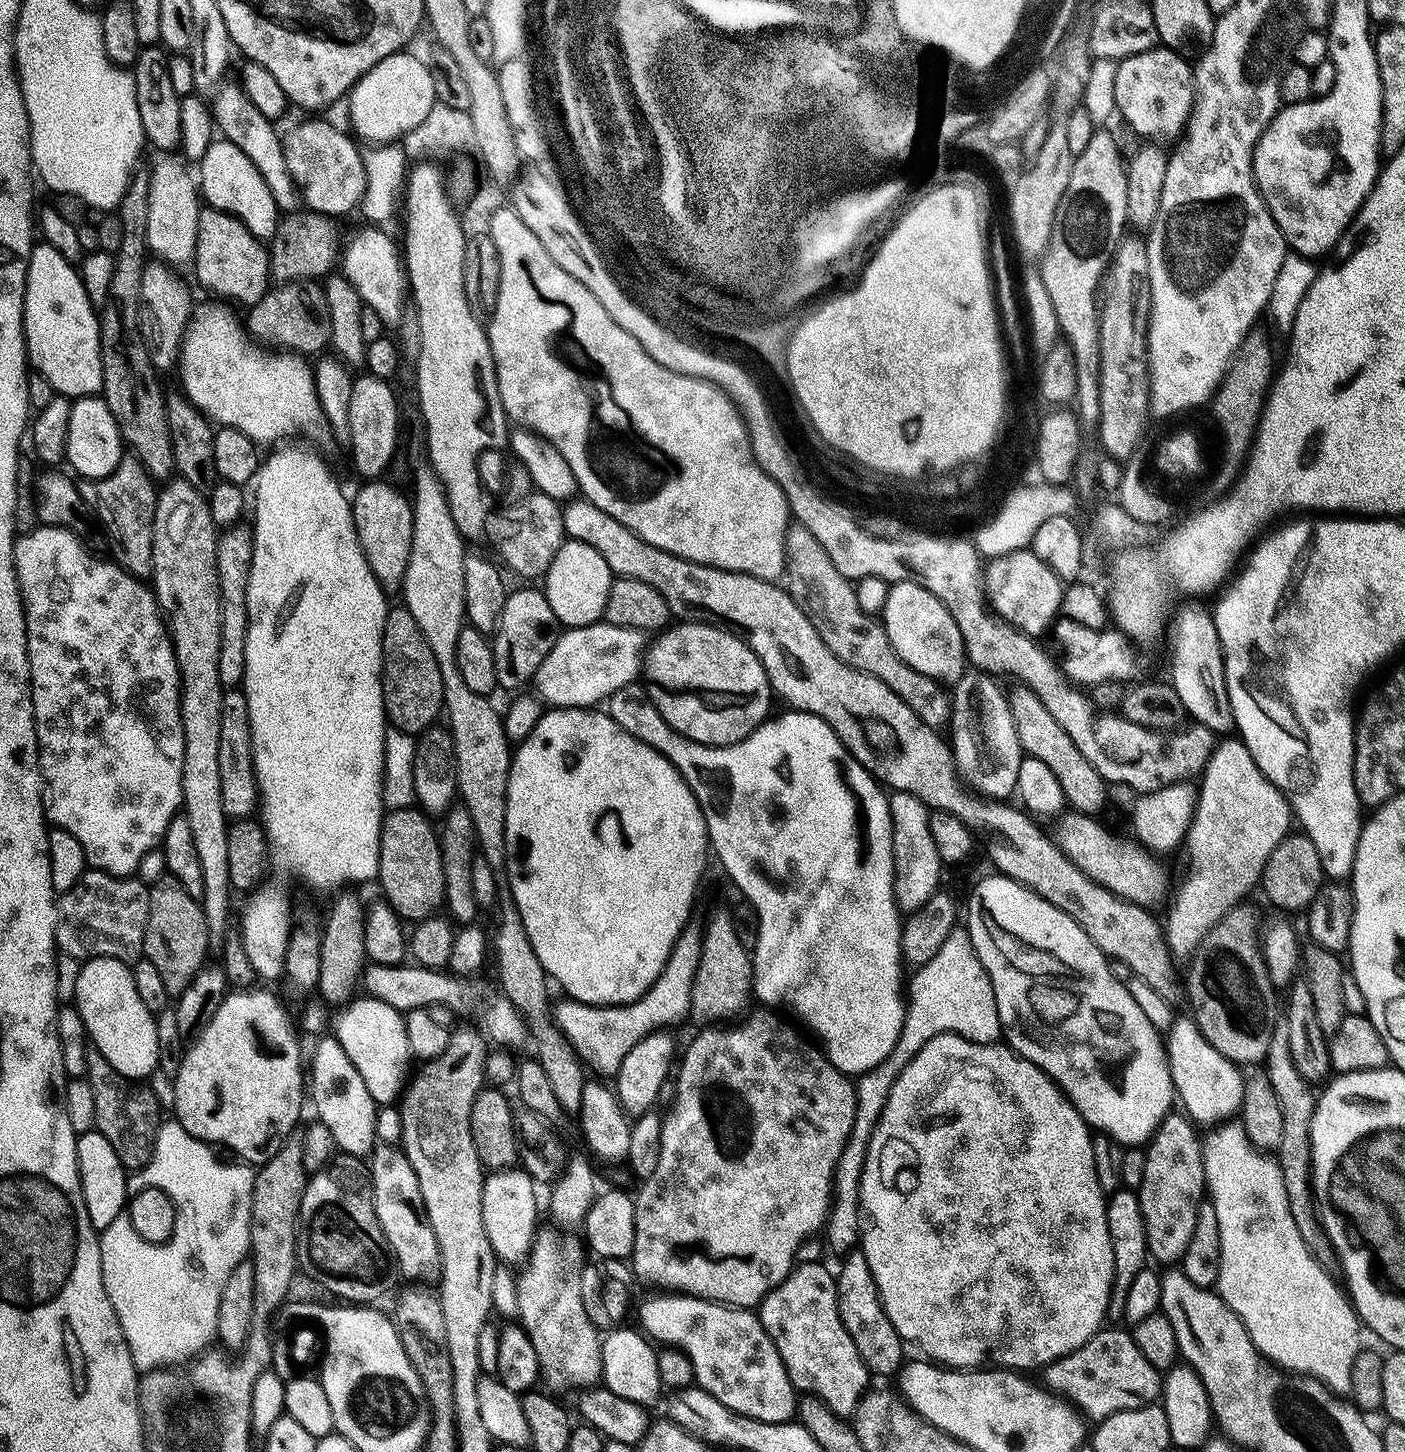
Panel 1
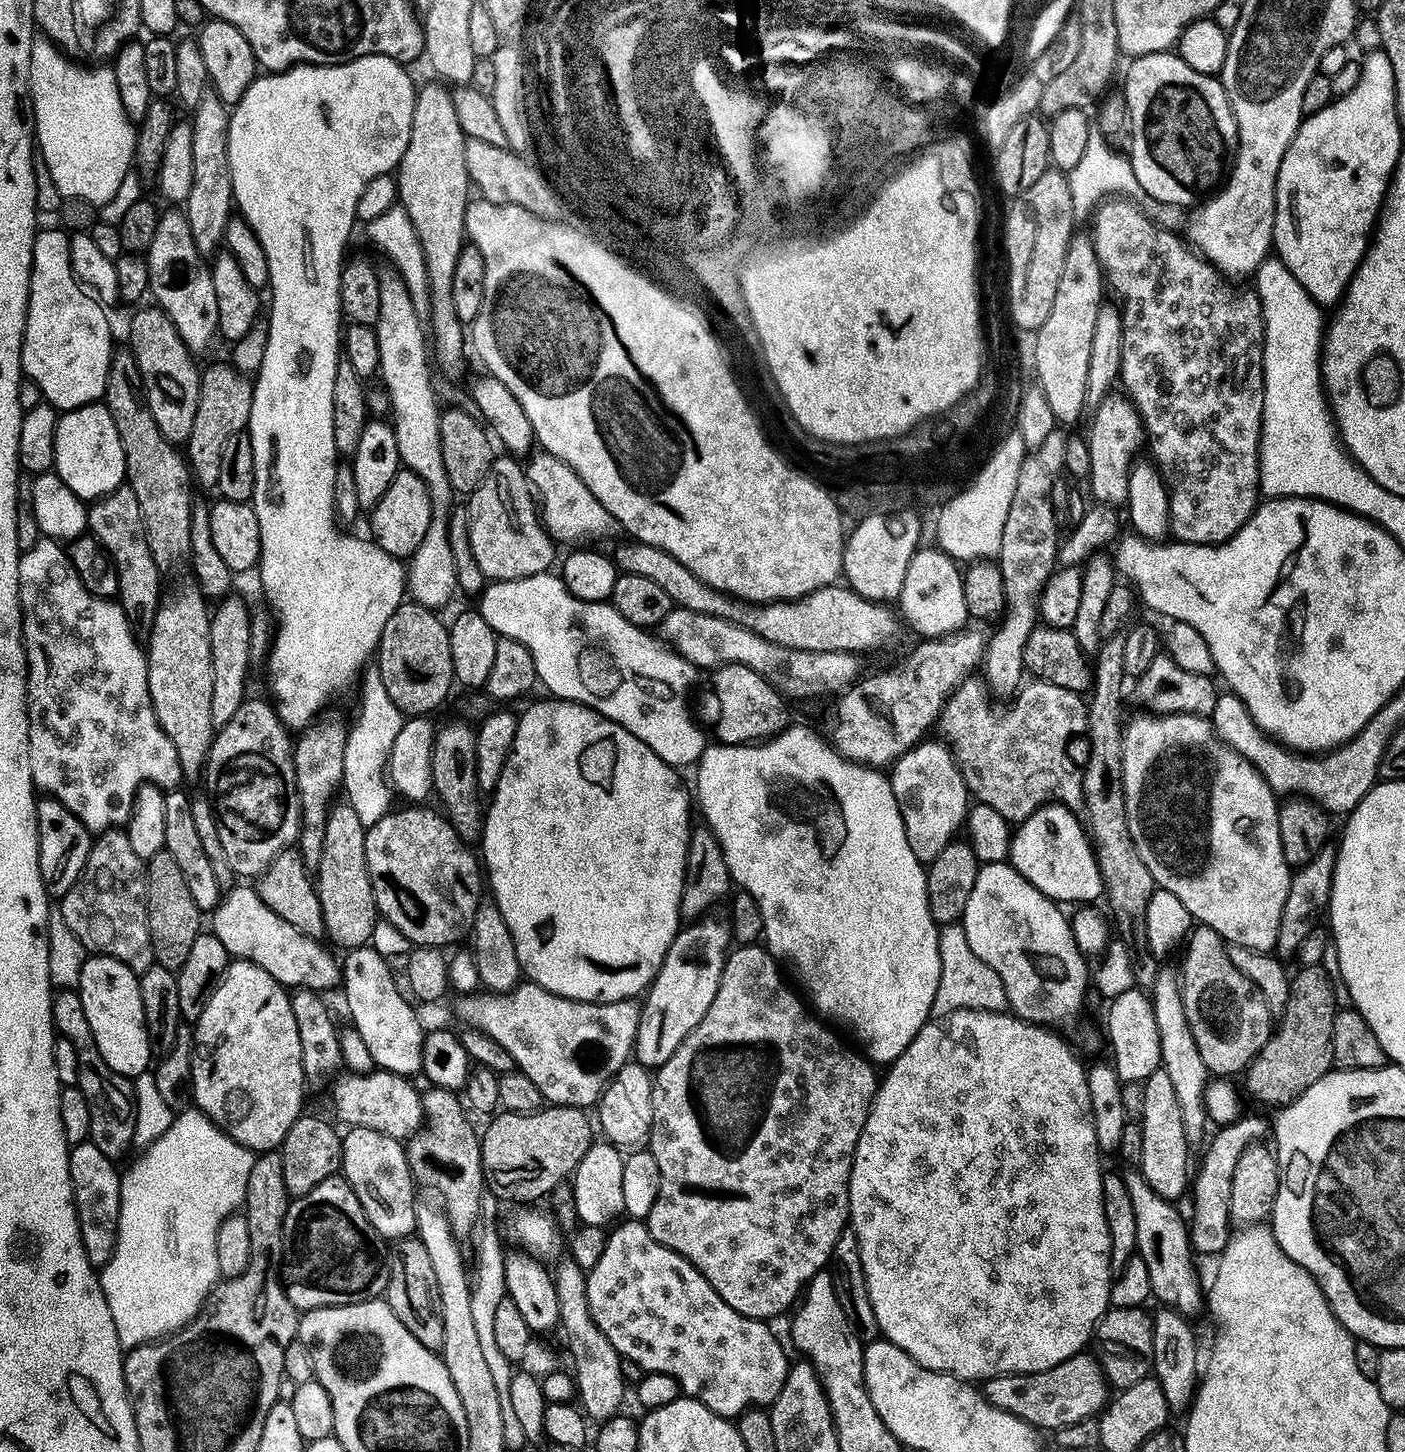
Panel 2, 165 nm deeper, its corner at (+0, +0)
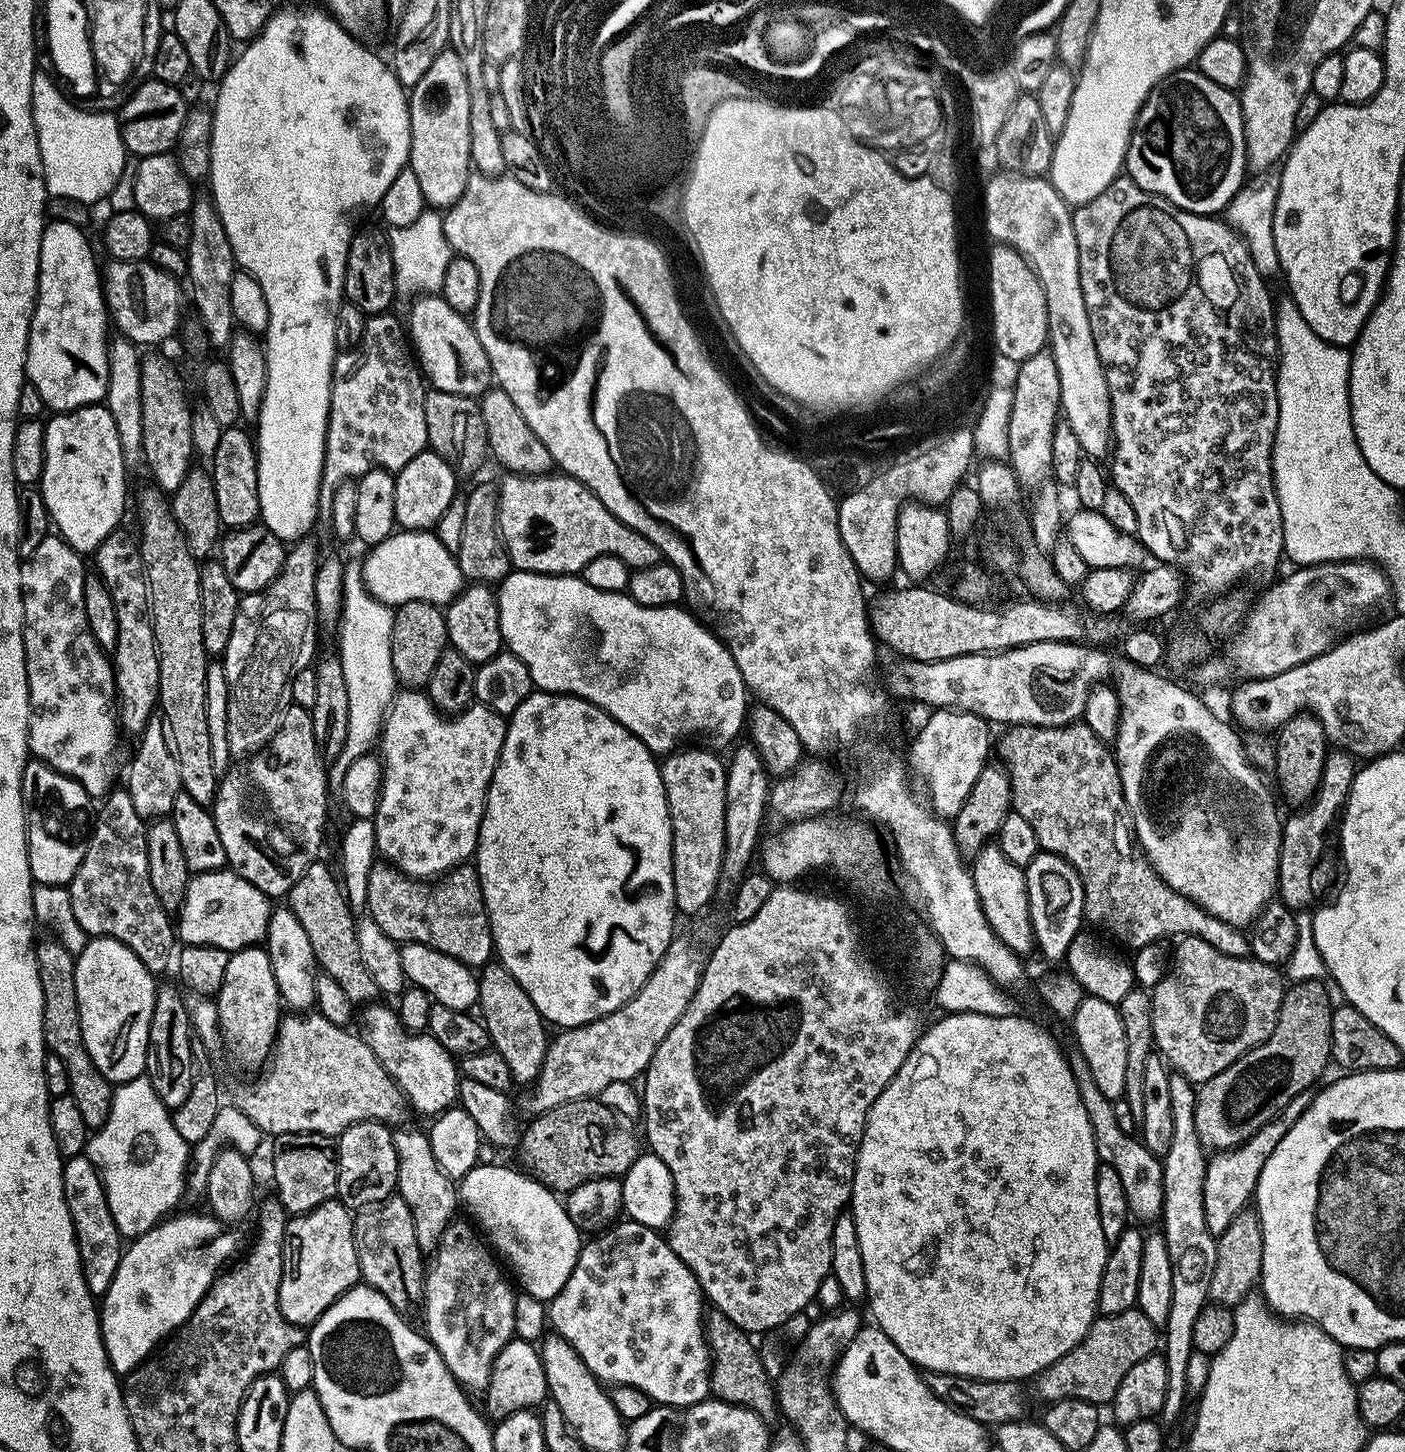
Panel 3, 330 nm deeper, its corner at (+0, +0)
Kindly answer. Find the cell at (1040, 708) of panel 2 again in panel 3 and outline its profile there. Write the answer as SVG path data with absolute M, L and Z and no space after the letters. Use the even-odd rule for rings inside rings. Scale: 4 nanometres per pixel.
M1083 722L1067 724L1061 728L1039 728L1029 724L1014 724L1005 727L1001 732L1004 733L1000 736L1000 759L998 760L1006 769L1009 776L1009 784L1012 787L1011 811L1020 812L1022 818L1026 818L1026 822L1030 822L1030 826L1034 826L1034 834L1038 834L1038 842L1043 851L1053 852L1061 856L1077 872L1077 876L1081 880L1082 894L1084 895L1083 919L1088 924L1092 923L1094 927L1101 928L1104 932L1109 932L1118 943L1125 944L1130 950L1137 950L1146 947L1148 944L1163 941L1165 939L1163 936L1176 936L1175 938L1197 936L1206 942L1210 942L1210 946L1214 946L1214 950L1222 950L1231 956L1249 955L1248 941L1250 936L1245 929L1236 928L1230 922L1222 922L1212 916L1205 908L1199 908L1190 898L1178 894L1157 874L1152 865L1138 851L1138 845L1132 830L1132 820L1128 817L1128 807L1126 806L1126 798L1122 790L1122 782L1120 781L1117 757L1116 760L1112 757L1112 752L1108 749L1110 748L1109 745L1105 741L1100 740L1098 734L1094 734L1092 729L1088 728Z

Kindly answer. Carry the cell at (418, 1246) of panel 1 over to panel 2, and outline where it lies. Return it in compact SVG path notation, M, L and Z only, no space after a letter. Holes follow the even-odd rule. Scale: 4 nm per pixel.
M349 1127L342 1139L344 1145L340 1166L343 1179L347 1180L354 1194L358 1194L358 1202L362 1202L362 1210L370 1226L374 1226L377 1237L385 1241L388 1239L388 1242L411 1237L416 1232L418 1188L412 1179L405 1145L369 1128Z

